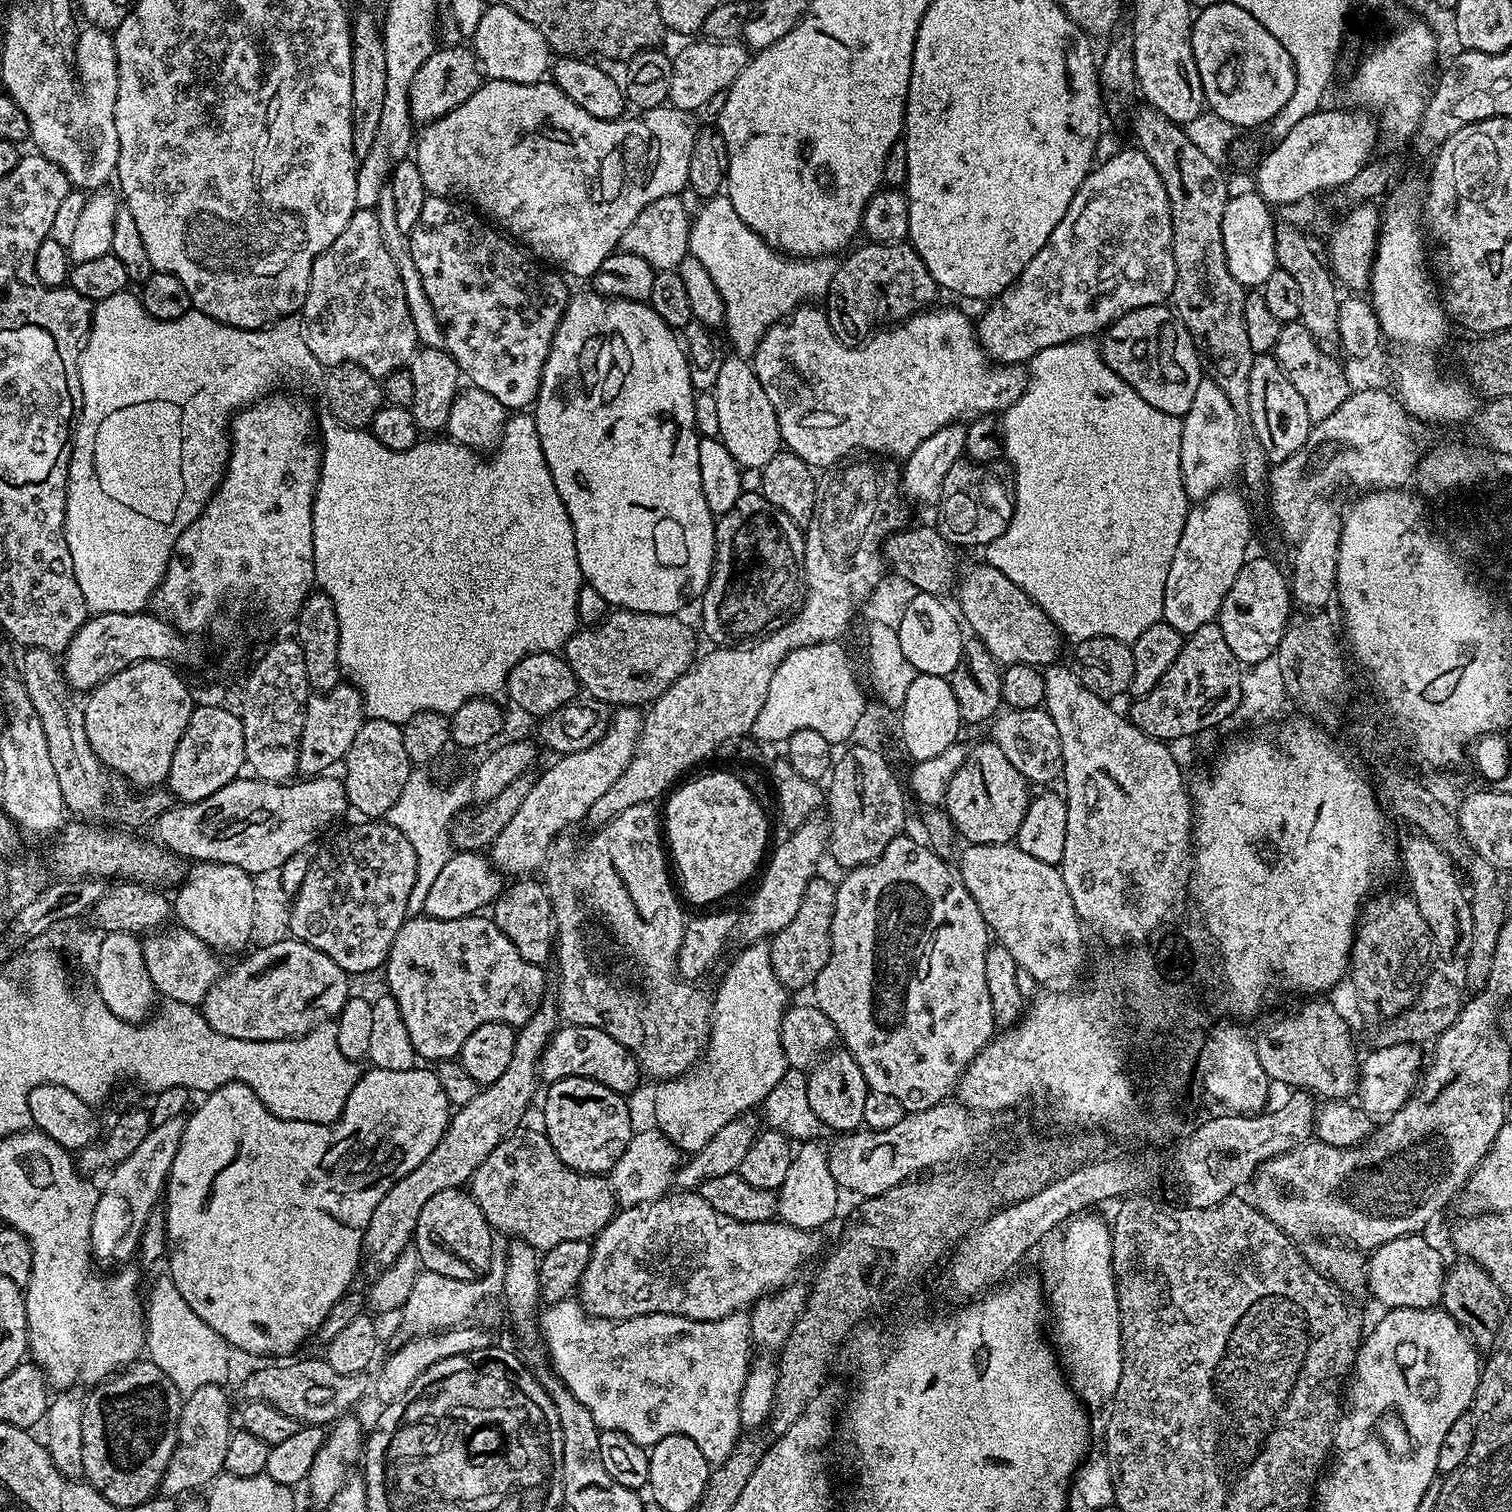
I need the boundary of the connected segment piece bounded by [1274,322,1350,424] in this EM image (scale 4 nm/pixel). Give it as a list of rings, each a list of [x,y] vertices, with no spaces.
[[[1299,322],[1281,323],[1278,342],[1274,349],[1276,361],[1282,366],[1286,378],[1294,382],[1294,390],[1302,394],[1302,402],[1306,402],[1306,411],[1310,413],[1313,424],[1322,422],[1322,418],[1327,418],[1346,402],[1350,391],[1348,385],[1348,376],[1344,373],[1344,368],[1335,359],[1337,358],[1331,352],[1324,352],[1318,346],[1306,330],[1306,326]]]

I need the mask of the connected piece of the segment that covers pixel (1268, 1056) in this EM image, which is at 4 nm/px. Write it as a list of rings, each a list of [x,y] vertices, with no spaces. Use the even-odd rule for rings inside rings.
[[[1304,998],[1297,1008],[1284,1012],[1281,1016],[1273,1018],[1269,1024],[1260,1028],[1260,1033],[1255,1033],[1254,1043],[1258,1062],[1262,1062],[1262,1070],[1269,1081],[1280,1084],[1289,1084],[1292,1090],[1307,1090],[1325,1101],[1348,1100],[1358,1088],[1358,1055],[1352,1045],[1352,1032],[1344,1021],[1344,1016],[1328,1001],[1328,998]]]

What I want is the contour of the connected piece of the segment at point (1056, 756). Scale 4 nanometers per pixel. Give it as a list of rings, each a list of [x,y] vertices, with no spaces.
[[[1043,707],[1030,710],[1008,708],[991,721],[990,727],[991,743],[996,744],[1002,754],[1006,754],[1006,759],[1014,765],[1014,770],[1018,770],[1018,774],[1022,774],[1025,780],[1033,785],[1048,786],[1051,785],[1048,784],[1051,780],[1061,779],[1064,766],[1062,742],[1058,742],[1058,729],[1054,727],[1054,718],[1050,718],[1050,714],[1045,712]]]

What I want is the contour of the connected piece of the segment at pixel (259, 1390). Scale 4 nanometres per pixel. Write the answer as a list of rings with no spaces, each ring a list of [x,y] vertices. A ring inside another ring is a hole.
[[[327,1359],[272,1362],[269,1368],[260,1368],[244,1380],[244,1400],[264,1400],[282,1410],[304,1426],[328,1426],[353,1411],[352,1407],[364,1396],[363,1375],[338,1374]],[[292,1363],[293,1364],[288,1364]]]

